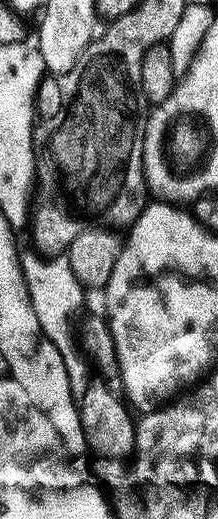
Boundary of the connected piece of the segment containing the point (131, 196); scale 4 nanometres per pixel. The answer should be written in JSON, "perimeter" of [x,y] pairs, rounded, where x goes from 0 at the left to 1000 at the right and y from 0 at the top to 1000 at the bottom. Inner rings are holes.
{"perimeter":[[[408,91],[381,96],[376,110],[303,141],[216,145],[174,164],[151,249],[165,360],[147,370],[128,445],[156,461],[151,476],[216,497],[298,487],[321,468],[404,437],[450,434],[491,443],[592,441],[670,401],[679,364],[670,333],[651,328],[661,187],[642,166],[647,118],[440,104],[436,94]]]}

